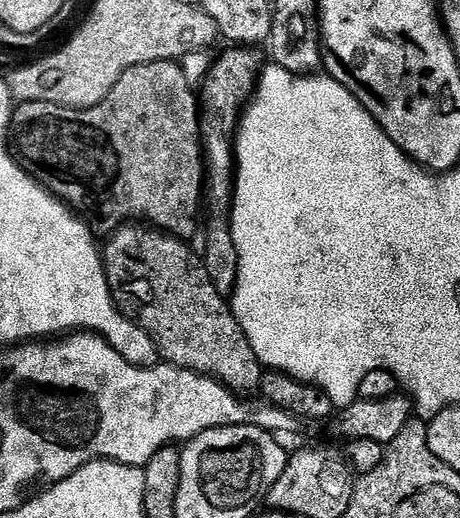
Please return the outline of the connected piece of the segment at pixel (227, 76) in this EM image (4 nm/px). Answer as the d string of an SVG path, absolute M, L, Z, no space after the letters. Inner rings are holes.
M233 45L215 55L208 75L198 90L200 104L200 145L206 159L206 202L218 213L227 215L232 208L236 188L236 135L240 120L248 109L266 66L266 58L256 48Z

